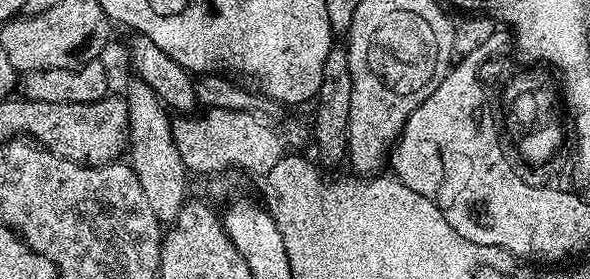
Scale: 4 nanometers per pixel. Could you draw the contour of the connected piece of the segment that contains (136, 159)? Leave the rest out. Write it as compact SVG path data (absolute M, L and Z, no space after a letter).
M118 40L108 42L101 55L101 61L107 73L110 93L122 98L127 106L129 154L131 150L129 165L145 192L145 200L149 200L149 208L156 222L170 224L181 212L188 197L185 188L187 182L183 179L185 167L171 135L172 119L167 118L168 111L153 92L153 88L142 82L131 69L131 51L124 43L122 46Z

